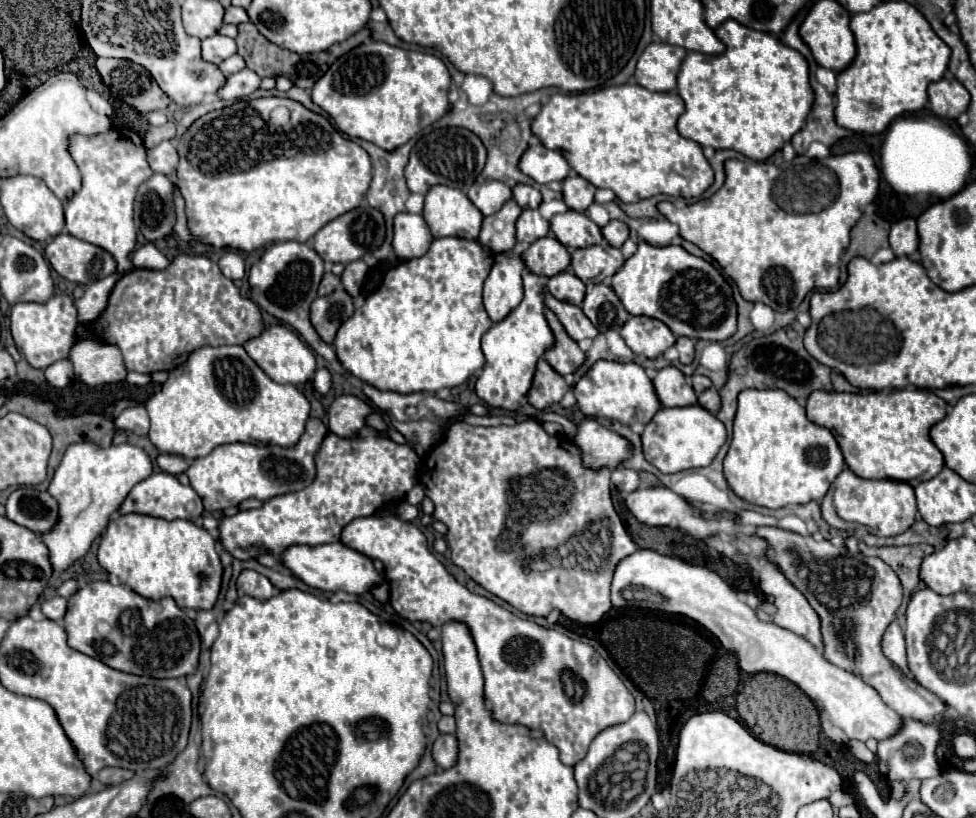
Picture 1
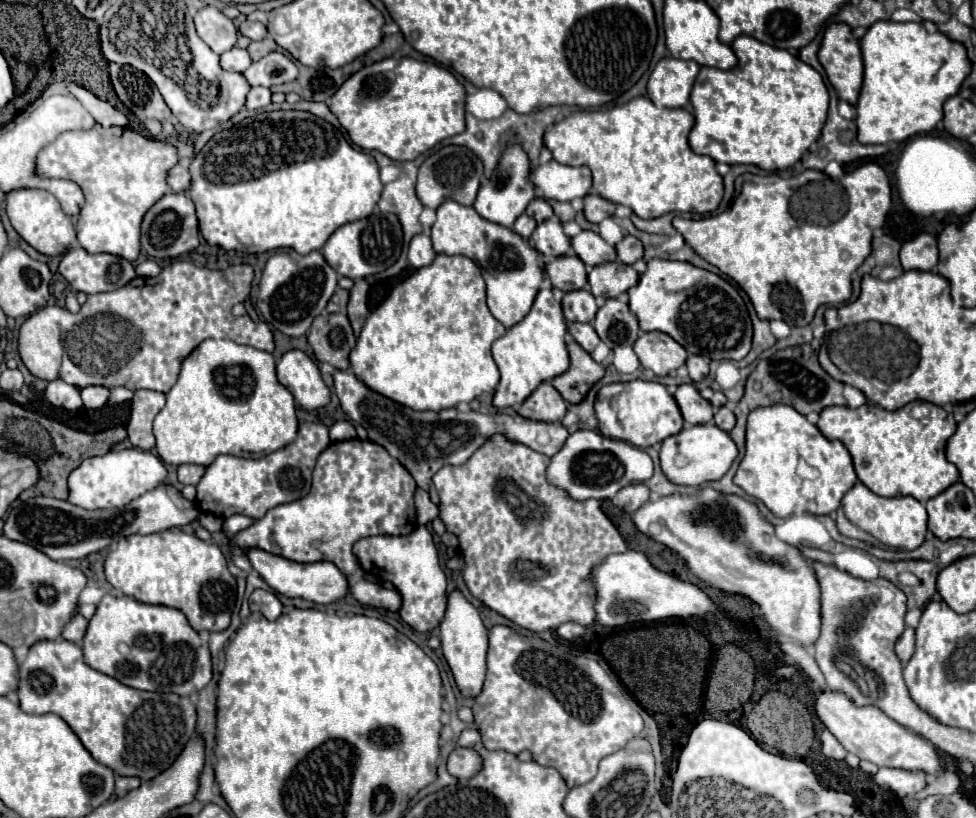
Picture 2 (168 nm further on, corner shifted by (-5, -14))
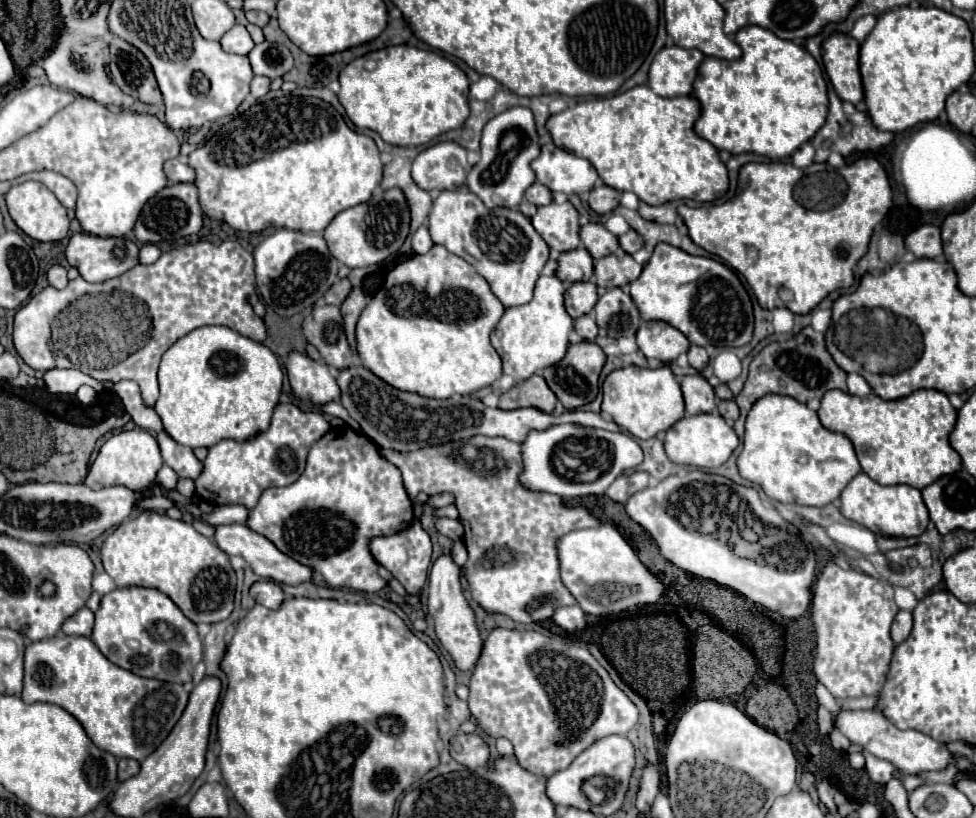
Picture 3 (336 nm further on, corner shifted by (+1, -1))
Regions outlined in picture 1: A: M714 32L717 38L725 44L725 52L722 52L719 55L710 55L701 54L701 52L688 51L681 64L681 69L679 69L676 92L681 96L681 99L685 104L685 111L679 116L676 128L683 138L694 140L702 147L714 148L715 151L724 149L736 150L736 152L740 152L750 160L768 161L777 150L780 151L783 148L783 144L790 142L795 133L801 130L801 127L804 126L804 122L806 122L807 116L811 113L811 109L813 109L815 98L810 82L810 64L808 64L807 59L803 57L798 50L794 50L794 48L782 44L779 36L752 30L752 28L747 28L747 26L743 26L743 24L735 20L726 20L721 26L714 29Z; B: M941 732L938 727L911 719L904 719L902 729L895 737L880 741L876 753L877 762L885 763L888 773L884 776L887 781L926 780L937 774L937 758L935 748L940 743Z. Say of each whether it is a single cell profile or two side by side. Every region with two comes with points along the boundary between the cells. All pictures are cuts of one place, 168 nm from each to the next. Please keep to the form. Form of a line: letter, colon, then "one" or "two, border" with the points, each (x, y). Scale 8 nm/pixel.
A: one
B: one

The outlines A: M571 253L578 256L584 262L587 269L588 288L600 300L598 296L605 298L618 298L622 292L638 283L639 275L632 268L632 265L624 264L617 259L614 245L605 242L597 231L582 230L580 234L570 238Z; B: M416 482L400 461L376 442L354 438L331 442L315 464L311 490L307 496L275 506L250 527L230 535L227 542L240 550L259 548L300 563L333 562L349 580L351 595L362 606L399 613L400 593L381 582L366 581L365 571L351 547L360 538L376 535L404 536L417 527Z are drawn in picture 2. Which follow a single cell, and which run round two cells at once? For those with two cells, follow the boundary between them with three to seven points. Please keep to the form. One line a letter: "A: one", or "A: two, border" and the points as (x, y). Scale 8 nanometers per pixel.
A: two, border (617, 259), (598, 263), (588, 268)
B: one

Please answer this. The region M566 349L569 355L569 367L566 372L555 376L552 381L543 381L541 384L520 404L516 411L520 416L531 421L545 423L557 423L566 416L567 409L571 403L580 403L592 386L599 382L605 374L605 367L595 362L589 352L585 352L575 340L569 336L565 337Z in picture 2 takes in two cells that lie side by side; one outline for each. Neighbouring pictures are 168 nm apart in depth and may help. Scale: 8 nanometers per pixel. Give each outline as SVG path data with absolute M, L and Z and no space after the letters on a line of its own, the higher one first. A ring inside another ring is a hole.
M567 336L565 342L569 355L568 370L555 376L551 383L566 403L580 403L591 387L604 377L605 367L595 362L573 338Z
M543 381L516 411L527 420L560 424L569 405L551 381Z

